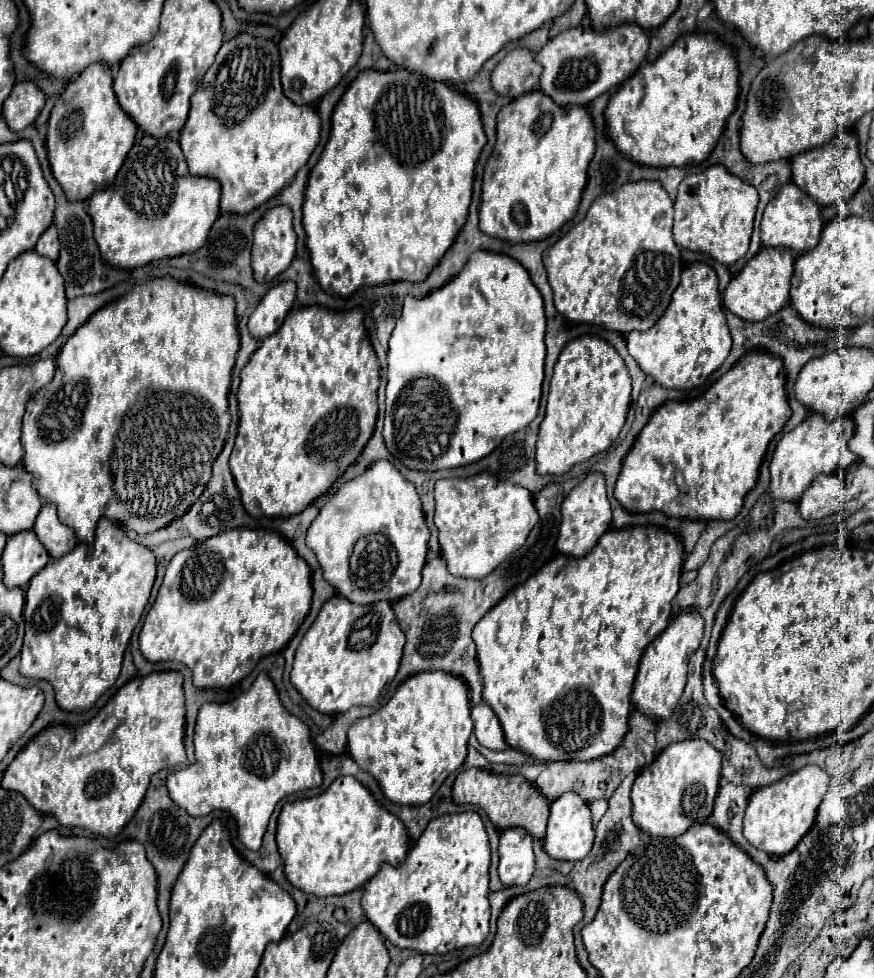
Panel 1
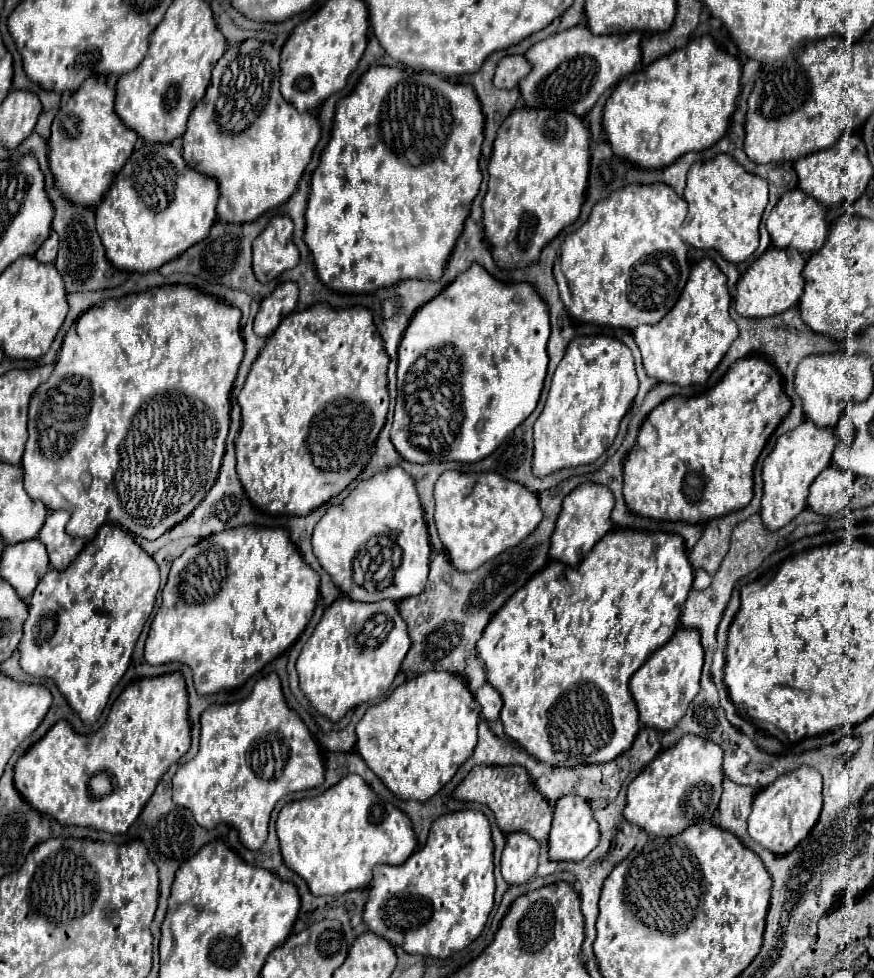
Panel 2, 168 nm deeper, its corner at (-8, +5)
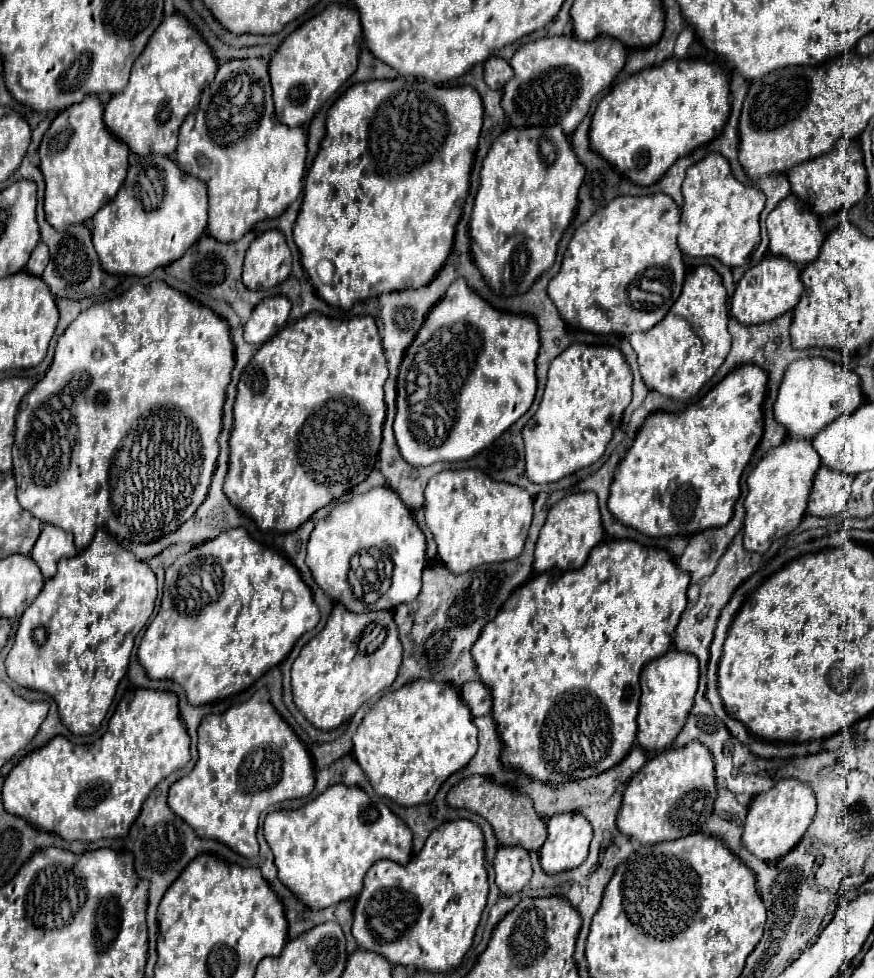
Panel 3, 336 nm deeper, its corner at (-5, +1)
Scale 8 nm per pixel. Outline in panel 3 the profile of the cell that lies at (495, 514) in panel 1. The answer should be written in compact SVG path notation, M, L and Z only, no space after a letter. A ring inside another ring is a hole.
M456 469L442 471L428 481L424 491L424 509L426 509L426 525L434 535L438 545L438 557L452 573L466 573L482 563L500 563L518 557L524 549L526 533L532 521L532 497L526 489L490 479L486 473L476 469Z

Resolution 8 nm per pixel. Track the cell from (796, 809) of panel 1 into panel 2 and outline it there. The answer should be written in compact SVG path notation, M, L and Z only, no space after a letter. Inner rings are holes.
M807 765L777 777L777 781L761 789L753 801L753 811L749 815L749 835L773 853L789 853L817 823L821 813L821 789L821 773Z

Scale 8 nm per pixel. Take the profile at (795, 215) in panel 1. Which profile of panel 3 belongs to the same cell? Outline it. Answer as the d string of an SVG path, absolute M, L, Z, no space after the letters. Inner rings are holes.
M794 195L786 197L786 201L782 201L782 205L778 205L768 215L766 227L768 227L768 237L770 237L770 253L776 257L778 255L786 257L794 261L794 265L798 267L804 267L810 261L814 261L824 243L824 233L820 229L820 217L810 213L810 207L804 201L798 201L798 197Z

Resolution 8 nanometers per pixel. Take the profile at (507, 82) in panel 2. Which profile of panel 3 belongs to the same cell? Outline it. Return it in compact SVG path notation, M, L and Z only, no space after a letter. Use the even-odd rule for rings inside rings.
M490 57L484 63L484 81L490 89L502 89L510 77L512 77L512 67L508 65L508 61L500 57Z

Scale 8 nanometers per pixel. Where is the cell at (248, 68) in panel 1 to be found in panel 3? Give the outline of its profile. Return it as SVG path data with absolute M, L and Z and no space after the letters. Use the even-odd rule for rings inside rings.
M232 59L218 67L216 77L204 91L200 105L180 127L176 163L186 175L194 175L208 185L208 235L230 243L242 239L256 223L282 215L300 195L306 169L306 133L302 127L278 123L268 77L268 65L262 59Z

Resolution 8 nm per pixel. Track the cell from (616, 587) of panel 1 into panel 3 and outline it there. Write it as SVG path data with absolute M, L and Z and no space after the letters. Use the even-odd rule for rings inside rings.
M606 539L590 551L590 557L582 569L566 571L566 573L558 573L558 571L538 573L530 581L526 581L526 585L520 585L510 595L510 601L506 601L502 605L496 619L492 619L482 629L478 641L472 647L472 657L476 661L478 675L480 675L482 683L492 693L492 717L496 721L496 731L502 741L500 761L502 761L504 769L516 769L534 781L560 785L560 783L580 781L580 779L588 779L592 775L600 775L600 773L608 771L610 767L614 767L616 763L620 763L636 743L636 715L638 715L638 703L640 703L640 671L648 661L662 657L670 649L674 629L676 629L680 615L686 607L688 585L690 585L690 575L676 567L676 563L672 561L668 551L644 547L644 545L630 541L630 539Z

